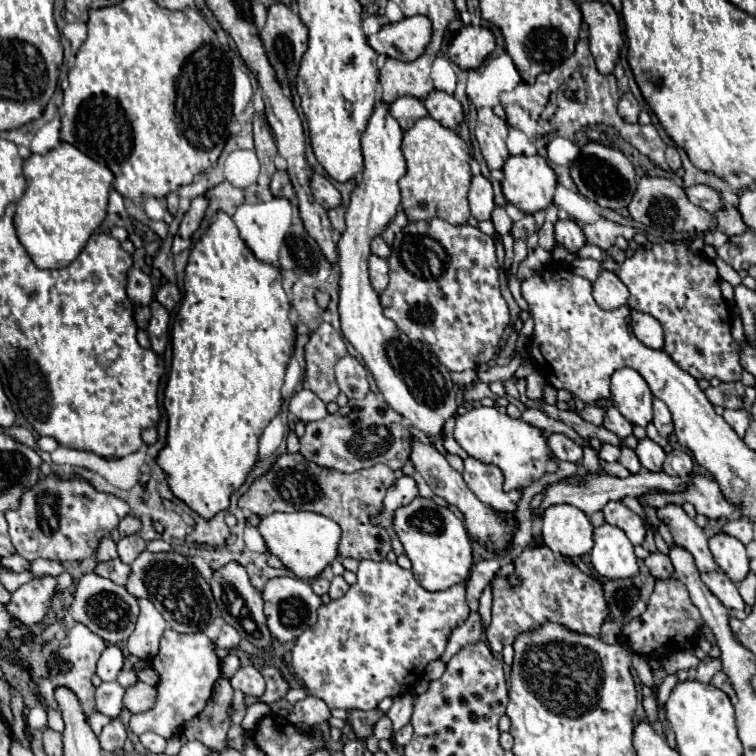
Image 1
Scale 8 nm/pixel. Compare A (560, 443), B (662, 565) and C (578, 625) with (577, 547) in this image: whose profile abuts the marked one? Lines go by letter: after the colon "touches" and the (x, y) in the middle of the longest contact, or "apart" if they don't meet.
A: apart
B: apart
C: touches (553, 551)

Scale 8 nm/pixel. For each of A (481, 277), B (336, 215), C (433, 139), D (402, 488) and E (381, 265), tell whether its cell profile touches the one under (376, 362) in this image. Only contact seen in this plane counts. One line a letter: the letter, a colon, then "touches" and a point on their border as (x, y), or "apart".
A: touches (395, 322)
B: touches (344, 219)
C: touches (406, 168)
D: apart
E: touches (368, 275)

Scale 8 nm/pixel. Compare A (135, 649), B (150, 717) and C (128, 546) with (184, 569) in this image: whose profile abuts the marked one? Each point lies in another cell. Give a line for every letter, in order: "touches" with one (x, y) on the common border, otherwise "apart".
A: touches (156, 608)
B: touches (184, 632)
C: touches (137, 556)

